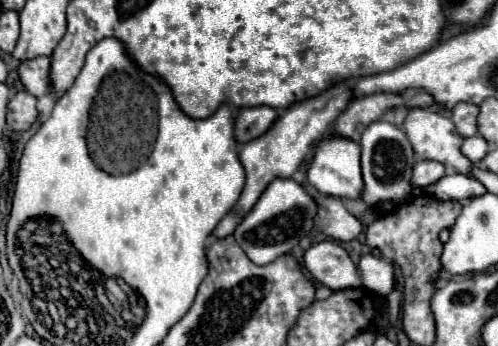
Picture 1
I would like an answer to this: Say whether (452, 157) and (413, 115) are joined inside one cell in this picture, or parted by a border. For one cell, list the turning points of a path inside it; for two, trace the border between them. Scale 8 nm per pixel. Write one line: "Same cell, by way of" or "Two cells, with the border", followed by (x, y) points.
Same cell, by way of (442, 138), (426, 125)

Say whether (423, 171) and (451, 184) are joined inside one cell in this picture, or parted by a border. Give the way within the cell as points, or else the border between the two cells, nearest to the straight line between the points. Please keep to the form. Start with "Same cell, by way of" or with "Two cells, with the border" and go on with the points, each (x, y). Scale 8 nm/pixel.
Two cells, with the border (424, 189), (431, 188), (432, 185), (435, 185), (438, 181), (440, 181), (440, 179), (442, 179), (442, 177), (445, 177), (448, 173)

